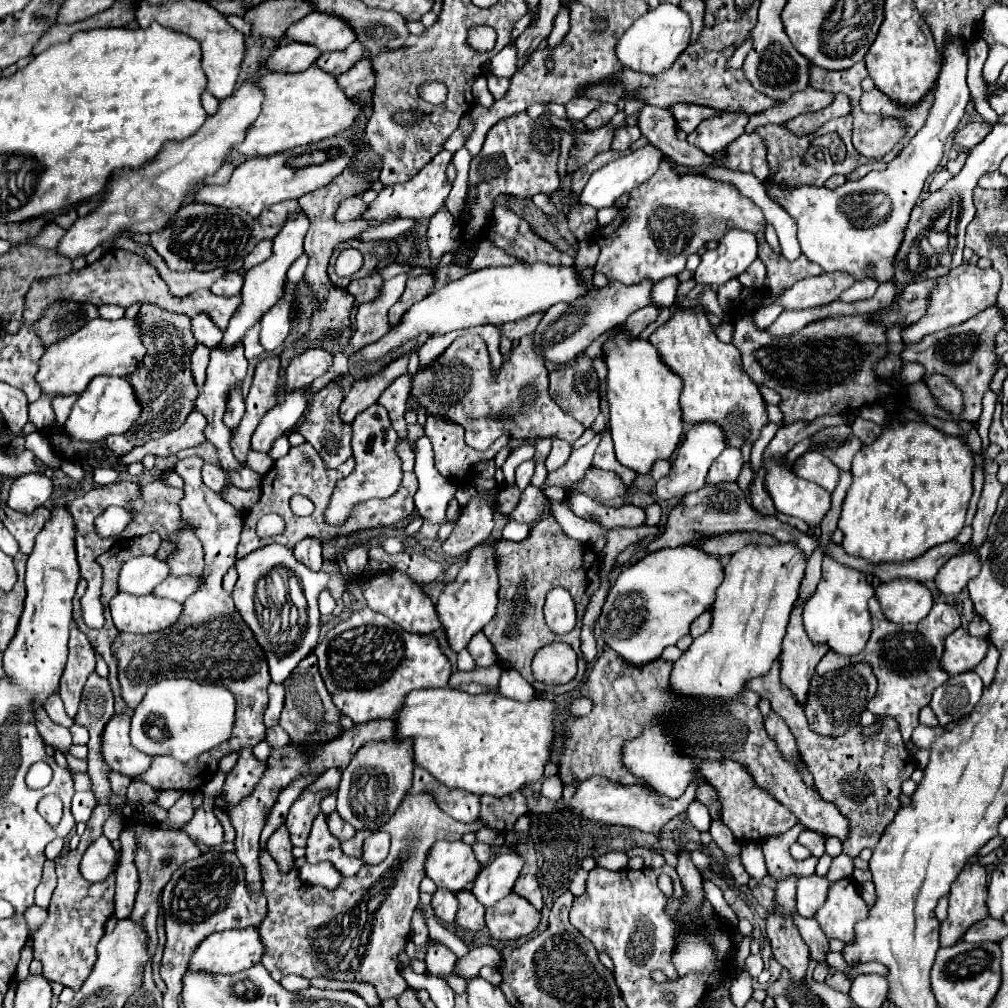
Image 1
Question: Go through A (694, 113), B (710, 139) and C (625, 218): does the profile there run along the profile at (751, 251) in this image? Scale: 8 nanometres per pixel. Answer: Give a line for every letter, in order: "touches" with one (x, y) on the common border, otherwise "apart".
A: apart
B: apart
C: touches (738, 227)

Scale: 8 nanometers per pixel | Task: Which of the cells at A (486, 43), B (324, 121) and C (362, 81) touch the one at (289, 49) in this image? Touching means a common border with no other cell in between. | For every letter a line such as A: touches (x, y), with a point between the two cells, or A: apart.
A: apart
B: touches (289, 72)
C: apart

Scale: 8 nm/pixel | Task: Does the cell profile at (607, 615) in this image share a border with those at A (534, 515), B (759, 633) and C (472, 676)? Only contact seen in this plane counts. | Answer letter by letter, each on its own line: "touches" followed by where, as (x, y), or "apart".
A: apart
B: touches (717, 588)
C: apart

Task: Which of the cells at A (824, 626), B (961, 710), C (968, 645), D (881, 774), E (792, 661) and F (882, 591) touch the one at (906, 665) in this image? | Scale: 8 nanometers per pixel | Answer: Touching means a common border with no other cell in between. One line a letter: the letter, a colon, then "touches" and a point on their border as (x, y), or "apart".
A: touches (867, 639)
B: touches (936, 688)
C: touches (942, 652)
D: touches (898, 725)
E: touches (819, 660)
F: touches (896, 622)

